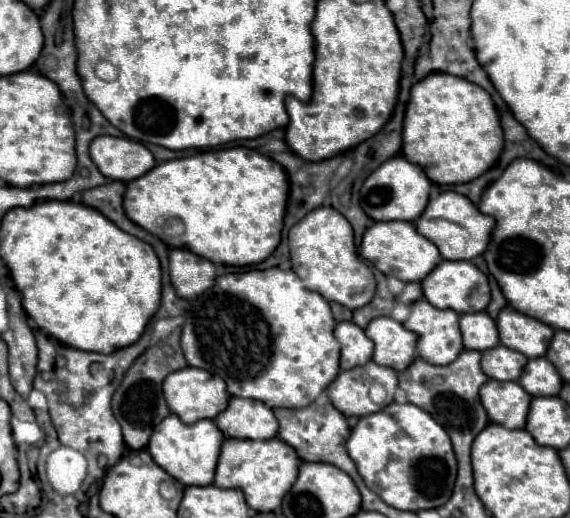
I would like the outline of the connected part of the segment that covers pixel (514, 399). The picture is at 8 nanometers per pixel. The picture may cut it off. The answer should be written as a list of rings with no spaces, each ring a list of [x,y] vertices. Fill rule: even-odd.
[[[488,380],[480,388],[480,400],[490,416],[490,422],[506,428],[524,428],[532,396],[528,396],[518,382]]]

